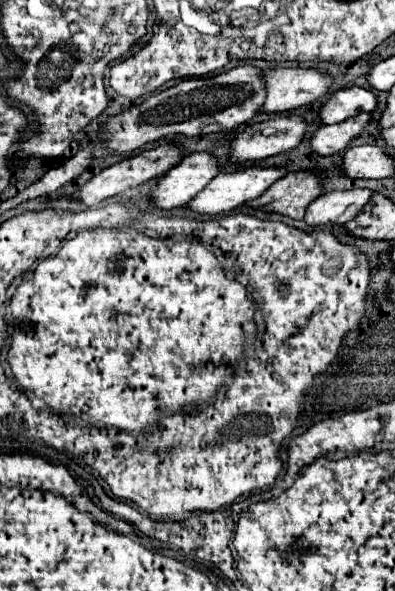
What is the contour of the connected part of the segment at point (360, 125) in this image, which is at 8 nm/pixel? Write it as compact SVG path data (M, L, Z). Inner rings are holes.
M359 113L353 119L333 123L333 125L323 125L319 127L313 137L311 137L311 147L319 155L335 155L341 153L349 147L349 143L359 137L365 127L371 121L371 113Z

